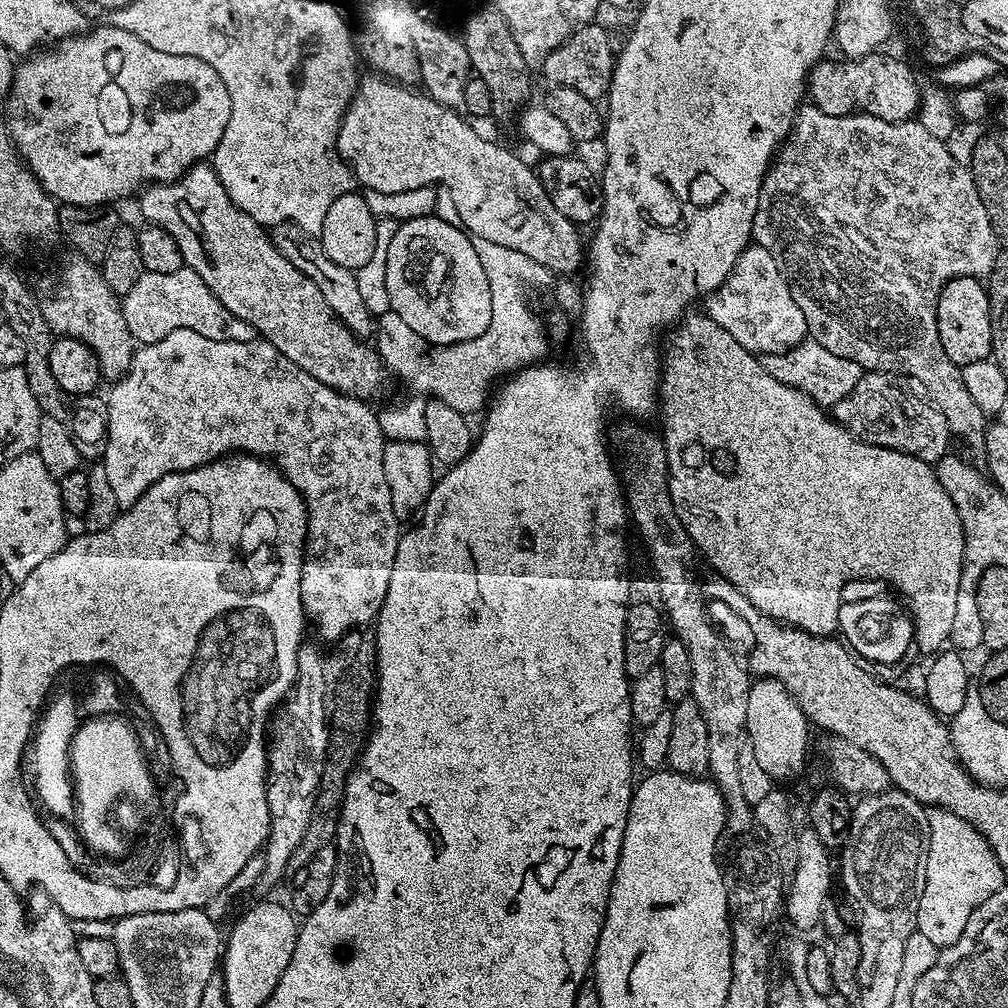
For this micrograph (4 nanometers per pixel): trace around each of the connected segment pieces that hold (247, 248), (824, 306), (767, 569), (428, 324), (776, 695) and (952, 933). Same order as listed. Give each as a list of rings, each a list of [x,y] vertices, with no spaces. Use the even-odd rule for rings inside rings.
[[[201,162],[189,168],[179,180],[171,184],[153,183],[139,193],[140,212],[148,224],[156,224],[174,242],[178,242],[178,250],[182,250],[185,265],[210,286],[210,290],[238,318],[250,322],[256,327],[257,333],[269,344],[273,344],[290,362],[294,362],[306,374],[310,374],[320,384],[325,384],[346,396],[365,402],[375,401],[375,396],[384,388],[386,369],[373,347],[362,342],[355,336],[326,306],[322,298],[322,290],[314,286],[302,270],[298,270],[279,252],[265,229],[250,214],[238,210],[234,202],[226,194],[222,182],[218,182],[218,174],[211,163]]]
[[[808,102],[801,107],[796,113],[796,123],[793,124],[788,139],[779,145],[778,151],[768,169],[767,175],[764,176],[764,186],[760,191],[758,200],[758,210],[754,214],[754,226],[752,227],[752,238],[755,243],[762,245],[766,250],[770,250],[770,254],[778,262],[778,266],[782,270],[782,274],[786,278],[786,282],[790,286],[790,294],[794,294],[794,302],[798,302],[798,310],[802,310],[802,314],[806,318],[806,326],[808,327],[808,336],[813,340],[817,340],[822,346],[826,346],[826,350],[830,350],[830,354],[838,354],[838,358],[850,358],[850,362],[858,362],[858,366],[870,372],[895,372],[898,376],[903,376],[909,381],[915,382],[926,393],[927,399],[936,405],[936,408],[948,423],[948,431],[953,437],[956,436],[960,440],[964,440],[964,444],[970,451],[976,454],[983,453],[984,450],[984,432],[988,428],[990,420],[986,413],[978,406],[978,402],[974,402],[974,398],[970,398],[970,393],[966,391],[966,382],[962,382],[962,374],[960,368],[954,362],[950,362],[950,358],[946,358],[946,350],[942,350],[942,342],[938,338],[938,318],[936,317],[936,307],[938,306],[938,297],[940,291],[946,286],[946,282],[950,282],[954,278],[962,278],[963,276],[975,276],[977,278],[987,277],[991,272],[996,254],[998,251],[998,237],[992,231],[990,226],[990,214],[986,214],[986,206],[982,206],[982,198],[978,198],[978,190],[974,186],[974,178],[971,171],[967,167],[959,165],[958,162],[950,156],[950,150],[947,149],[945,141],[939,140],[933,134],[930,134],[926,127],[920,124],[919,119],[899,120],[898,122],[886,122],[882,118],[874,118],[873,116],[862,116],[853,114],[851,116],[827,116],[822,114],[822,110],[815,104]]]
[[[707,314],[701,316],[685,315],[679,324],[671,329],[670,335],[667,337],[668,345],[662,348],[662,363],[660,365],[660,391],[658,393],[658,417],[660,416],[660,424],[664,427],[662,431],[662,439],[664,441],[664,449],[666,450],[666,458],[668,459],[668,493],[674,502],[674,510],[678,514],[678,518],[682,522],[682,526],[686,530],[686,534],[692,540],[693,549],[697,553],[700,552],[708,559],[708,564],[713,568],[715,575],[721,580],[730,582],[739,590],[755,608],[763,614],[769,616],[771,620],[779,620],[780,623],[788,625],[790,628],[801,628],[803,632],[809,632],[812,636],[831,637],[833,633],[839,629],[839,608],[841,606],[840,591],[851,580],[881,580],[891,583],[900,592],[905,592],[912,599],[911,615],[914,617],[915,623],[915,643],[920,644],[920,652],[927,658],[937,655],[951,641],[951,632],[954,630],[954,616],[958,609],[958,586],[959,578],[962,576],[964,566],[964,538],[961,519],[958,518],[958,511],[954,508],[954,503],[950,500],[950,496],[946,494],[942,484],[936,477],[936,469],[931,464],[927,464],[922,458],[914,458],[910,454],[902,454],[898,450],[890,450],[882,446],[874,446],[862,442],[858,438],[854,438],[841,426],[837,420],[833,420],[831,415],[819,404],[814,402],[814,398],[810,398],[806,394],[802,394],[802,390],[798,390],[794,386],[786,386],[786,382],[778,382],[778,378],[774,378],[774,374],[770,374],[770,370],[766,370],[763,359],[757,356],[755,352],[746,350],[746,346],[738,346],[738,342],[734,342],[731,334],[726,334],[726,330],[722,330],[722,326],[718,326],[718,322],[714,322],[712,317]]]
[[[435,214],[401,223],[397,227],[394,238],[390,238],[390,246],[386,250],[386,294],[390,294],[390,309],[394,313],[395,319],[406,322],[406,326],[410,326],[410,330],[415,330],[417,334],[422,334],[422,338],[426,338],[427,342],[437,346],[447,346],[478,338],[479,335],[482,335],[487,330],[487,326],[491,322],[490,284],[486,280],[486,273],[481,263],[478,262],[473,237],[469,236],[463,227],[448,224],[440,220]]]
[[[760,678],[749,687],[744,730],[750,751],[758,758],[758,766],[770,774],[772,781],[792,780],[803,774],[804,763],[808,760],[810,725],[782,682]]]
[[[932,808],[928,814],[926,886],[922,902],[918,902],[916,931],[930,938],[939,950],[949,948],[962,938],[970,914],[1005,884],[1006,874],[980,831],[946,808]]]

